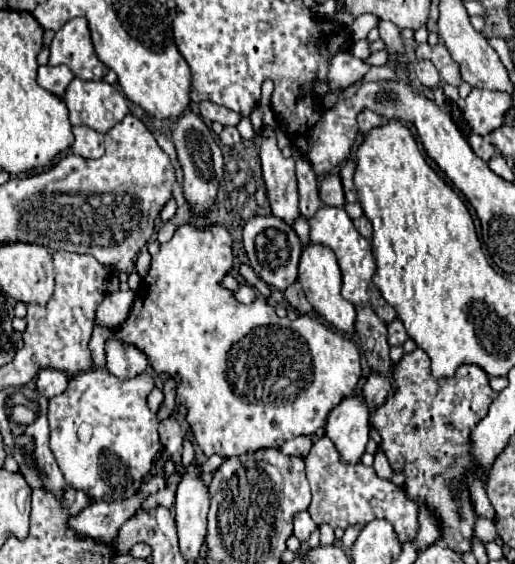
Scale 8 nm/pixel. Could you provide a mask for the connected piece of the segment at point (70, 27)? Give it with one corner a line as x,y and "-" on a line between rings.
74,18
68,20
54,36
54,44
50,46
50,66
68,66
76,78
82,80
102,80
104,78
104,64
98,60
92,40
90,40
90,30
88,30
88,22
86,18

